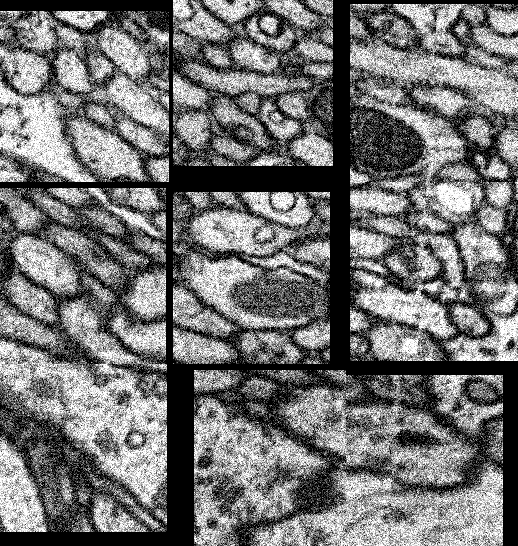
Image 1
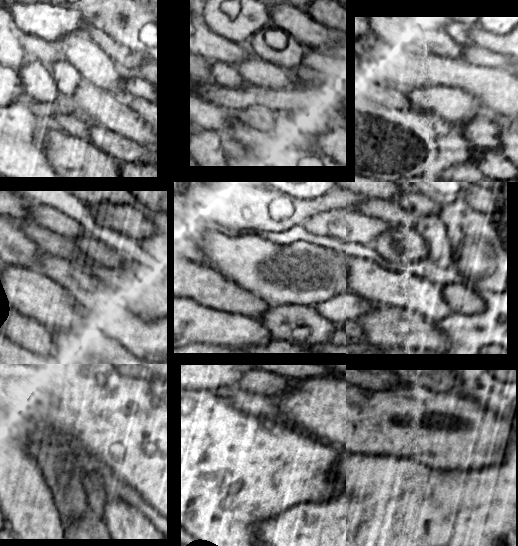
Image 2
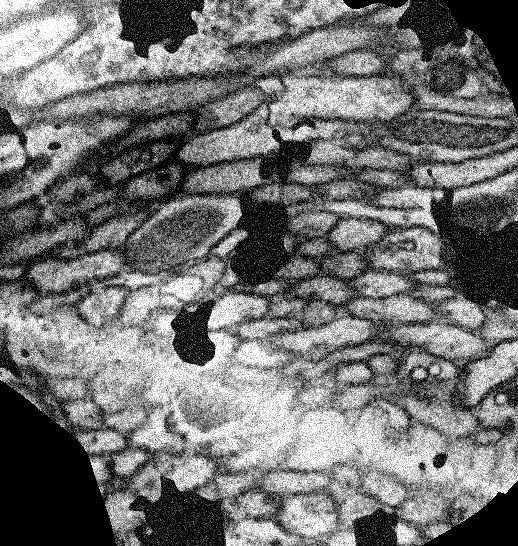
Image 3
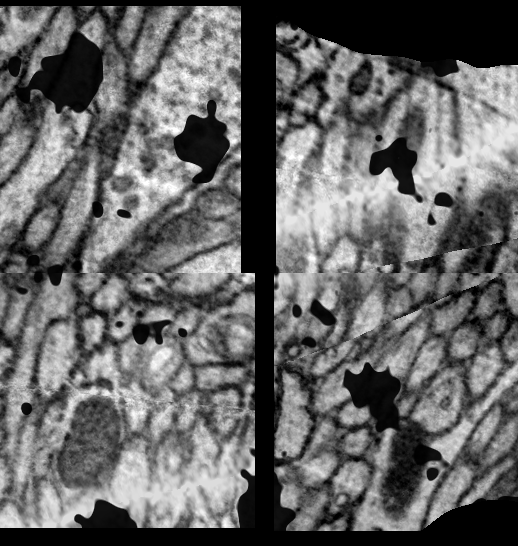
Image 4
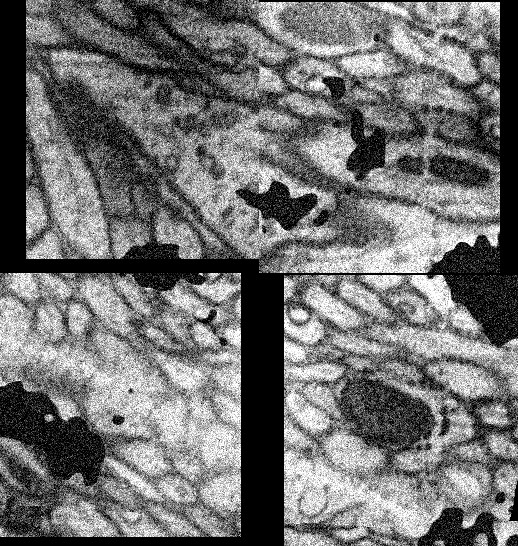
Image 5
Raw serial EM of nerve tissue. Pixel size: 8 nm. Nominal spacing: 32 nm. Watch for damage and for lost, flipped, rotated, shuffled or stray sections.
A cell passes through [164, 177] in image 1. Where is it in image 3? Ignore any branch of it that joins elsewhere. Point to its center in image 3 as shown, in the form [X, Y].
[347, 265]

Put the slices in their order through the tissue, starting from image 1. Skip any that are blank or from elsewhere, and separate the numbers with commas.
1, 2, 5, 4, 3

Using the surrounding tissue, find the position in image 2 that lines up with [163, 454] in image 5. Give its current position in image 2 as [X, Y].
[151, 219]

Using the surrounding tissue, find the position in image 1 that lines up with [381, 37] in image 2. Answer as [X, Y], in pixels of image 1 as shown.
[400, 14]

